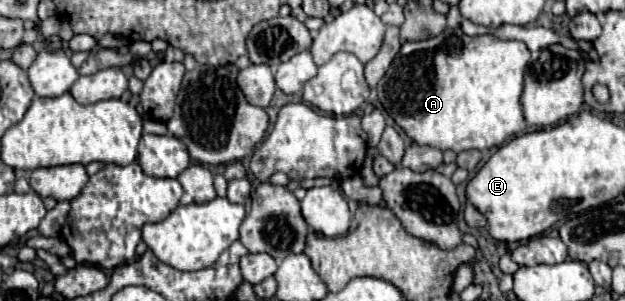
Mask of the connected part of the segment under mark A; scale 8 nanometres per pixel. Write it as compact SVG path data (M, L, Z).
M446 28L442 34L426 38L426 40L418 40L418 42L404 42L400 52L396 54L396 58L392 60L388 72L384 74L384 78L378 82L378 100L382 102L384 110L394 118L394 122L420 146L432 146L432 148L440 148L440 150L454 150L454 152L462 152L462 150L486 150L486 148L494 148L500 146L506 138L516 136L520 132L526 130L526 120L522 114L522 106L520 106L520 96L522 96L522 88L524 88L524 68L530 60L530 50L526 48L524 42L520 40L500 40L494 34L482 34L482 36L466 36L460 28Z

